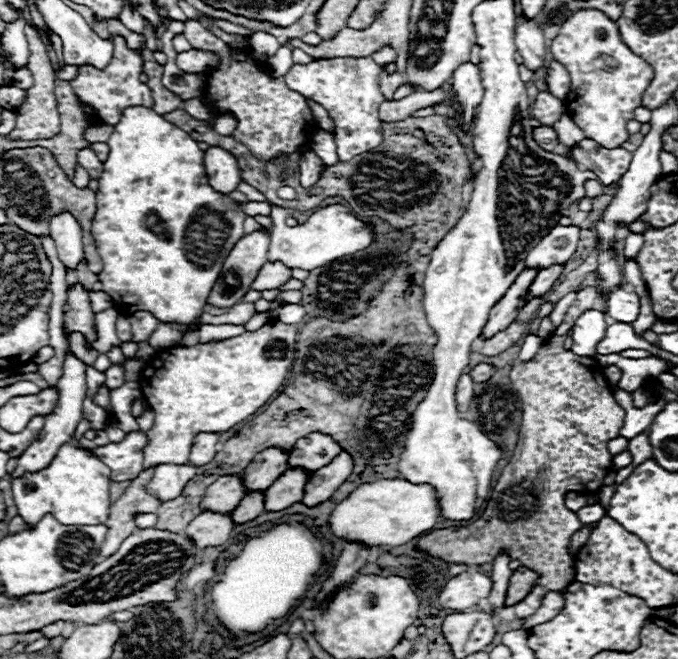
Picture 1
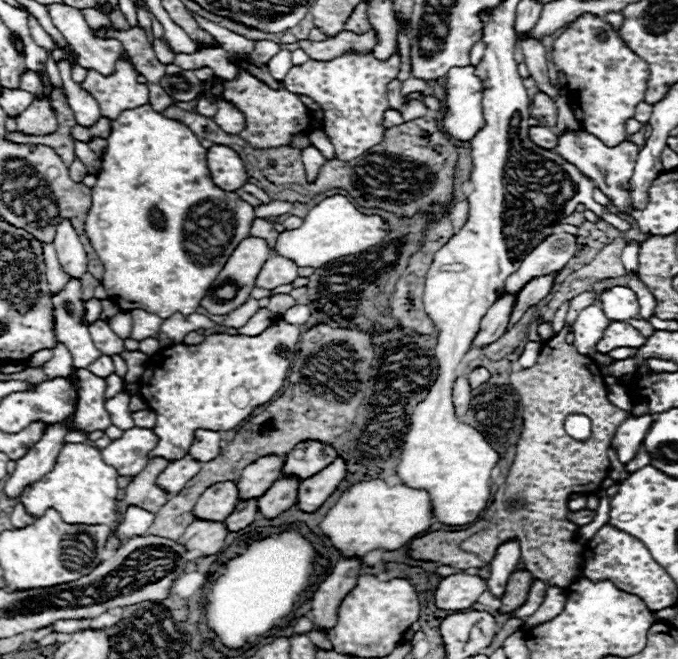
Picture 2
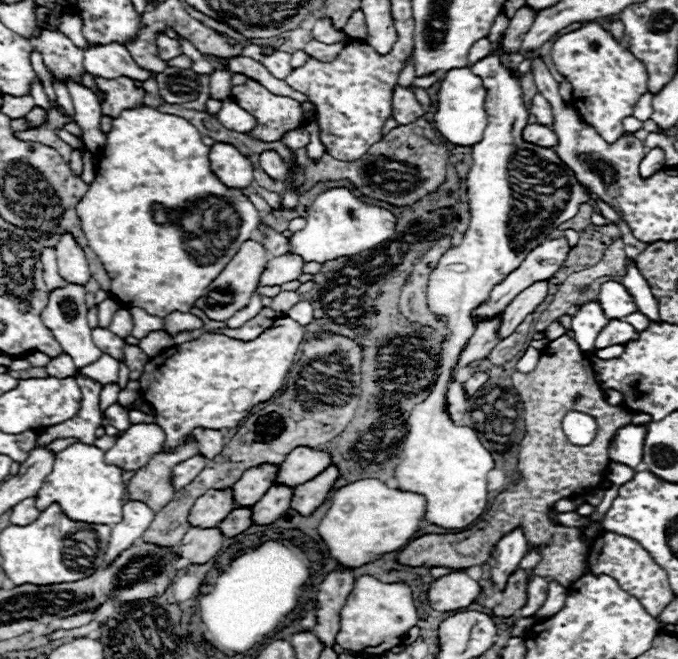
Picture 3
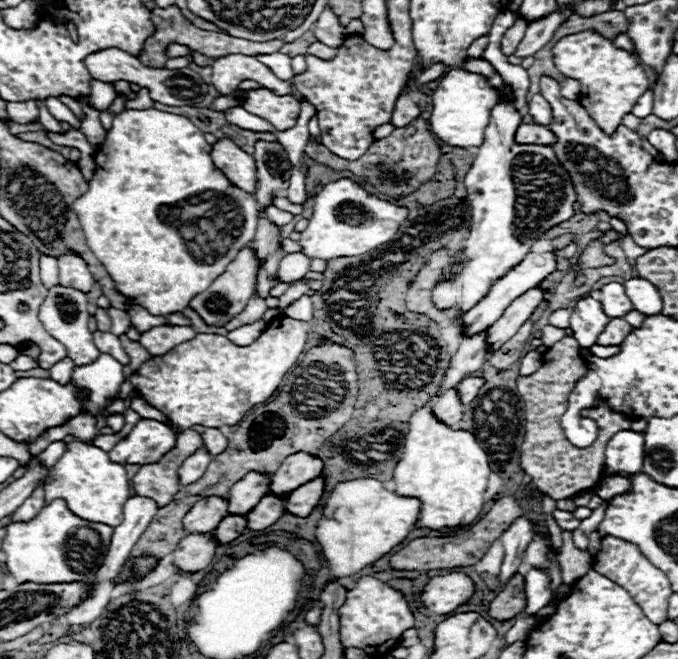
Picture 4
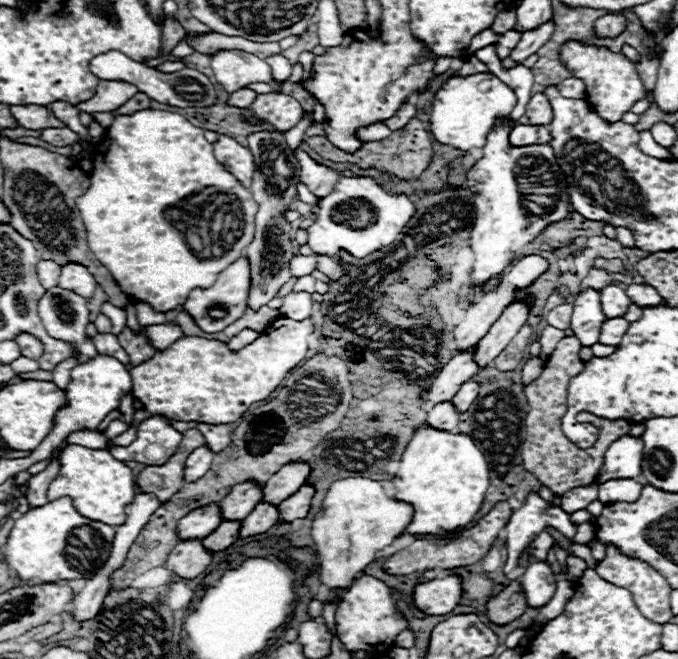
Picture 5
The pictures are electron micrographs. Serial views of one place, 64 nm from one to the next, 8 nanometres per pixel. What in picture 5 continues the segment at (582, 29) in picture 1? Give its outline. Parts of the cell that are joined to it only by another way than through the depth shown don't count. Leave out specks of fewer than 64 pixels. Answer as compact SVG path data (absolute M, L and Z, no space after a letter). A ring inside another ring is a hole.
M568 42L562 48L560 58L572 70L572 74L586 84L586 102L596 114L600 114L608 122L620 120L624 112L628 112L638 100L644 98L644 84L636 72L636 64L630 62L624 54L614 54L598 46Z

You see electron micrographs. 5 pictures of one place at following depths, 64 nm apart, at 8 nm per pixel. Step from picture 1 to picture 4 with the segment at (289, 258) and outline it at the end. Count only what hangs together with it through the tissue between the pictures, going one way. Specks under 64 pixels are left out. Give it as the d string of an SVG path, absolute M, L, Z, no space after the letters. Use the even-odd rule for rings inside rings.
M350 178L330 182L314 200L314 214L308 228L302 232L300 246L308 258L338 258L338 256L362 256L382 244L396 238L398 228L408 216L406 206L396 206L376 194L370 194L364 184Z

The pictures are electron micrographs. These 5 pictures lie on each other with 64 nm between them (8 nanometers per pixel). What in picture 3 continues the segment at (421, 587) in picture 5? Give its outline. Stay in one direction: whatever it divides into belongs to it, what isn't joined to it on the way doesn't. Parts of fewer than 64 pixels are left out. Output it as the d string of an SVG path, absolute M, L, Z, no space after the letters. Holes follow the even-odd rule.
M452 572L436 578L428 590L428 602L438 612L450 612L470 606L480 594L480 584L464 572Z

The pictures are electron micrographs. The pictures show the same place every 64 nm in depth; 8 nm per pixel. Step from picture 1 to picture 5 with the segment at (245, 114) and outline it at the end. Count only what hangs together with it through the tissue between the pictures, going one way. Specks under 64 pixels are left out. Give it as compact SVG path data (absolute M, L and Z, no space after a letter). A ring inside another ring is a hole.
M280 92L258 94L256 102L250 104L250 110L260 118L266 118L276 130L282 130L282 132L294 128L302 118L300 104L292 96L286 96Z

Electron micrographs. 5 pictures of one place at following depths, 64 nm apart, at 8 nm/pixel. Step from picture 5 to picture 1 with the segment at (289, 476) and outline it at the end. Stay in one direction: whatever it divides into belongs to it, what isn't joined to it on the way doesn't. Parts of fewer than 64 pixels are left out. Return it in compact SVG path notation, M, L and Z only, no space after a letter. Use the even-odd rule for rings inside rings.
M310 434L308 438L300 438L294 444L294 450L288 454L288 468L304 468L308 472L316 472L320 466L326 466L340 454L338 442L324 434Z

